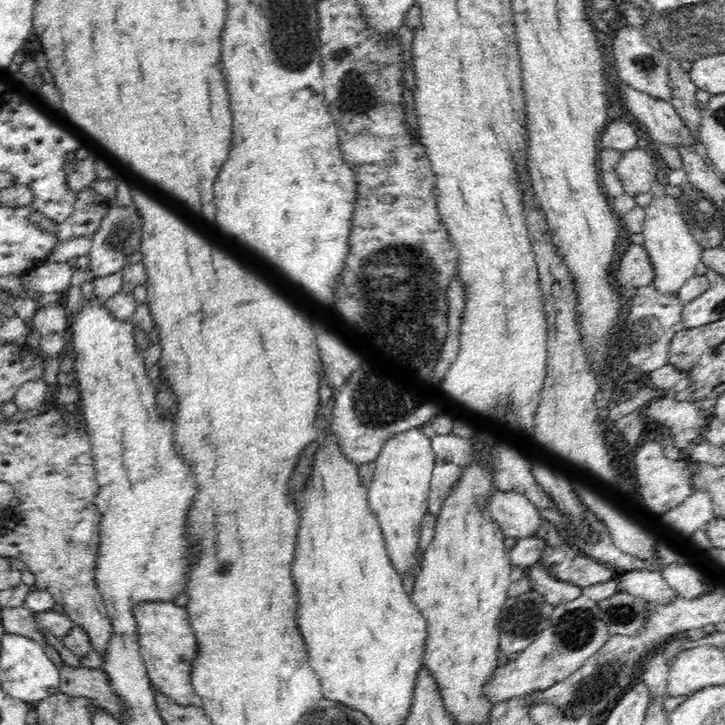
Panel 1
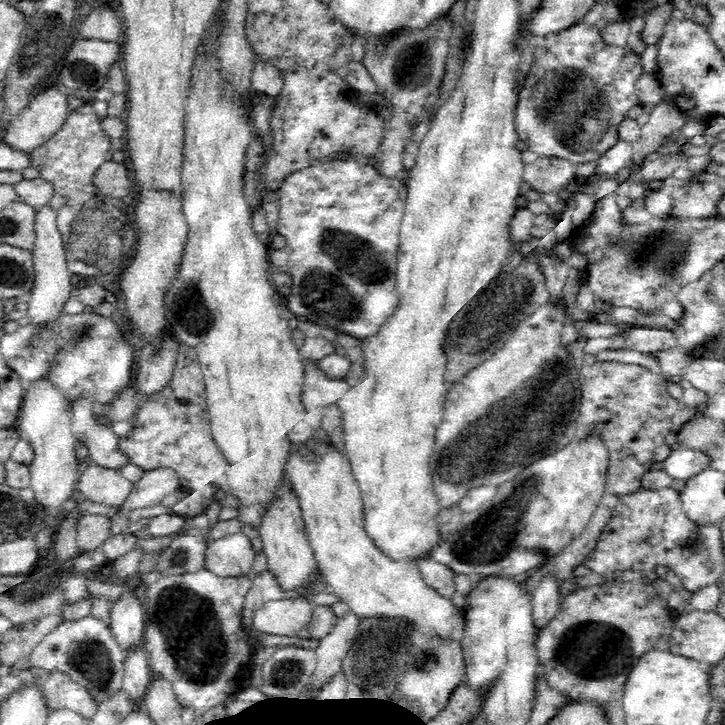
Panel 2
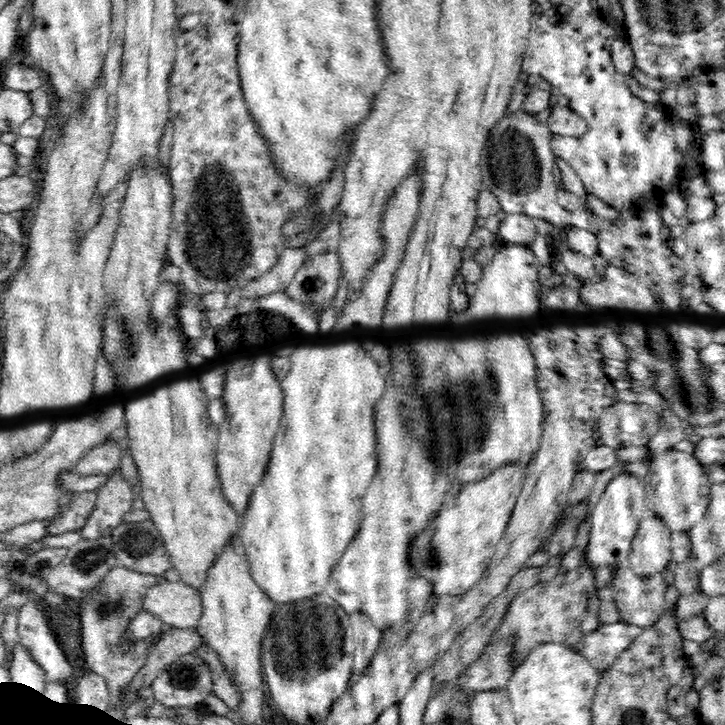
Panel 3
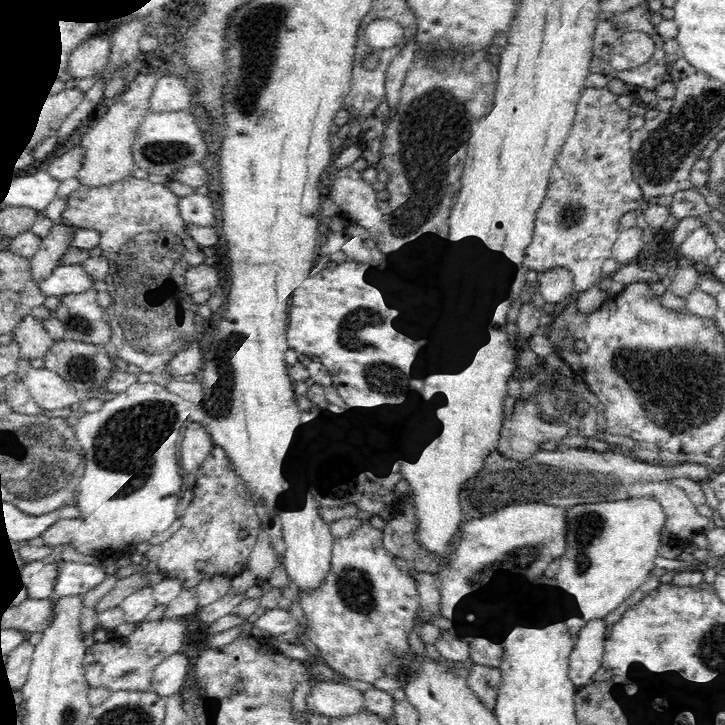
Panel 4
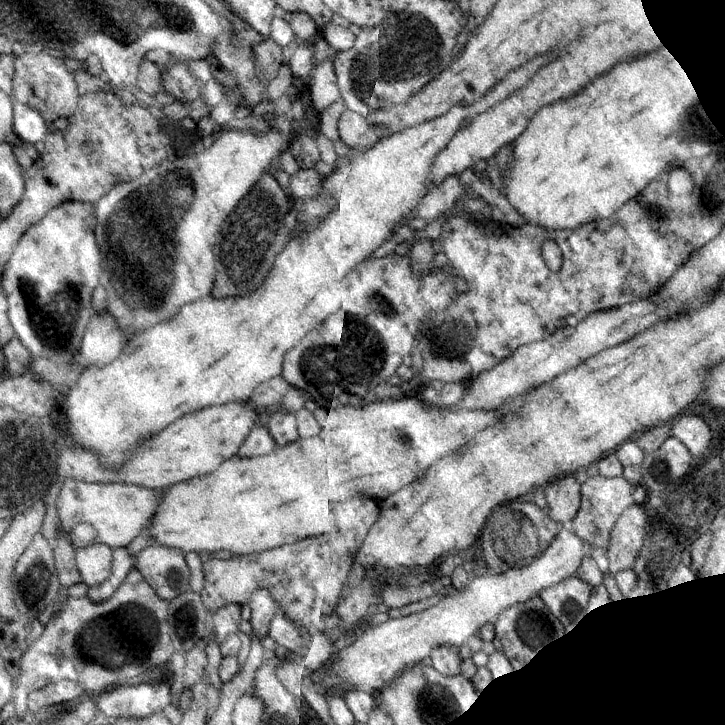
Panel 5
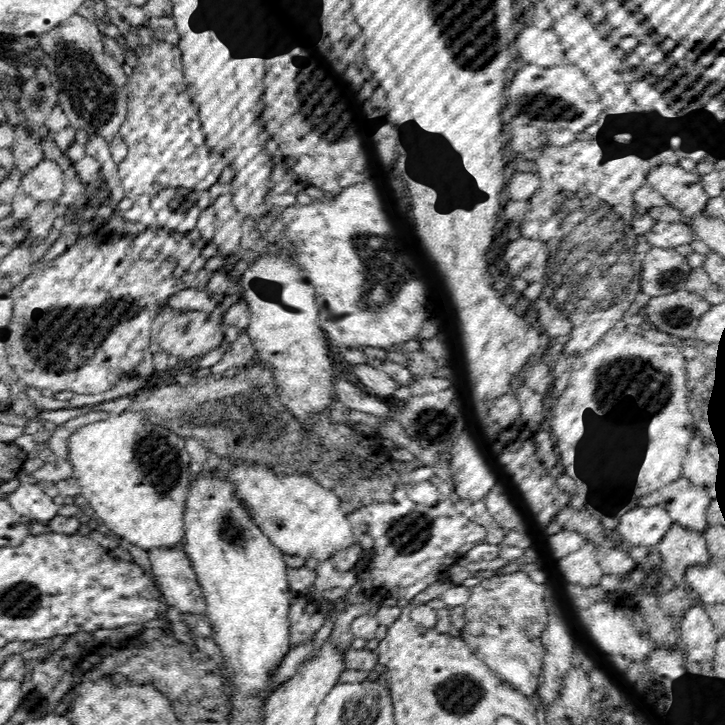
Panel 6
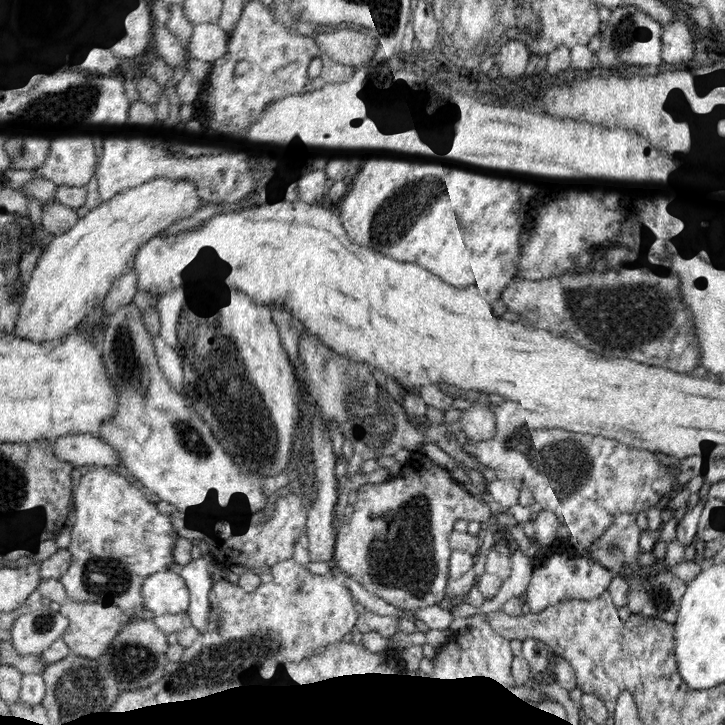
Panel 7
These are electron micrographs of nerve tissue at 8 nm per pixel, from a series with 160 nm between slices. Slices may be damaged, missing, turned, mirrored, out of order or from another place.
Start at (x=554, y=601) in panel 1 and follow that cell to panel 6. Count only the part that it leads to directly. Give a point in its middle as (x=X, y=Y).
(x=511, y=454)

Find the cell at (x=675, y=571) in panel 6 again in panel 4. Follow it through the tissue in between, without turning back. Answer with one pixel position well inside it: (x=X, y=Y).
(x=33, y=615)

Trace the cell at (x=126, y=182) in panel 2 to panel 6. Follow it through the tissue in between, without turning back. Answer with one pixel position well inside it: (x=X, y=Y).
(x=526, y=257)

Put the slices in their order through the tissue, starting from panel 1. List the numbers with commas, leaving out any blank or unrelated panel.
1, 3, 5, 2, 7, 4, 6

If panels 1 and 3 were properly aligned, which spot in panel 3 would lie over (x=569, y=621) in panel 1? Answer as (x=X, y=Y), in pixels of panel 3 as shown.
(x=90, y=565)

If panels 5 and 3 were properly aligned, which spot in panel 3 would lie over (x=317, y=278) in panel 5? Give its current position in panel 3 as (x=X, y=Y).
(x=362, y=310)

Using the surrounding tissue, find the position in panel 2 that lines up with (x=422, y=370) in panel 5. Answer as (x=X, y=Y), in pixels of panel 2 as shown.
(x=279, y=243)

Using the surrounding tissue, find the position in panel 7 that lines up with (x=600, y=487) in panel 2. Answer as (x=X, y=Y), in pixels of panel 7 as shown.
(x=169, y=503)

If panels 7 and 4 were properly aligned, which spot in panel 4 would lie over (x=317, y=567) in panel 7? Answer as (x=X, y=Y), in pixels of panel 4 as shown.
(x=705, y=469)

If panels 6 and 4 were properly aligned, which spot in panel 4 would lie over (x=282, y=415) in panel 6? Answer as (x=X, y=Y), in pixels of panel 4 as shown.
(x=463, y=484)

